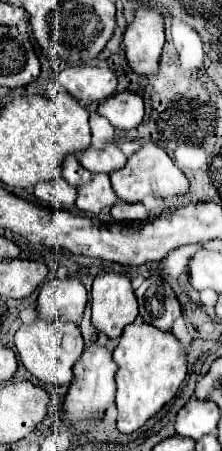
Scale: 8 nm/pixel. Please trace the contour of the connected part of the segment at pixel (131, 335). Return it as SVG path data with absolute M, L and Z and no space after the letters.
M132 323L120 335L112 357L120 367L116 373L118 431L134 433L176 397L180 383L186 379L186 353L172 333L148 327L148 323Z

